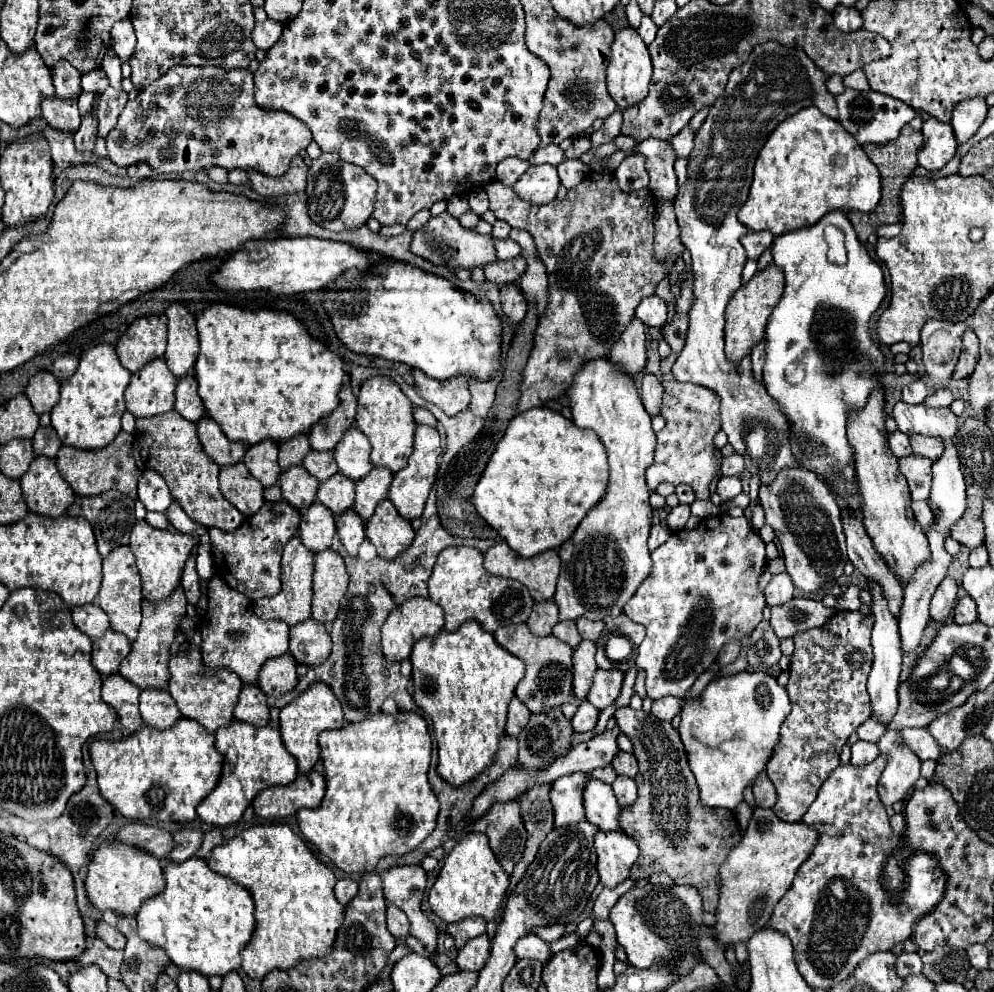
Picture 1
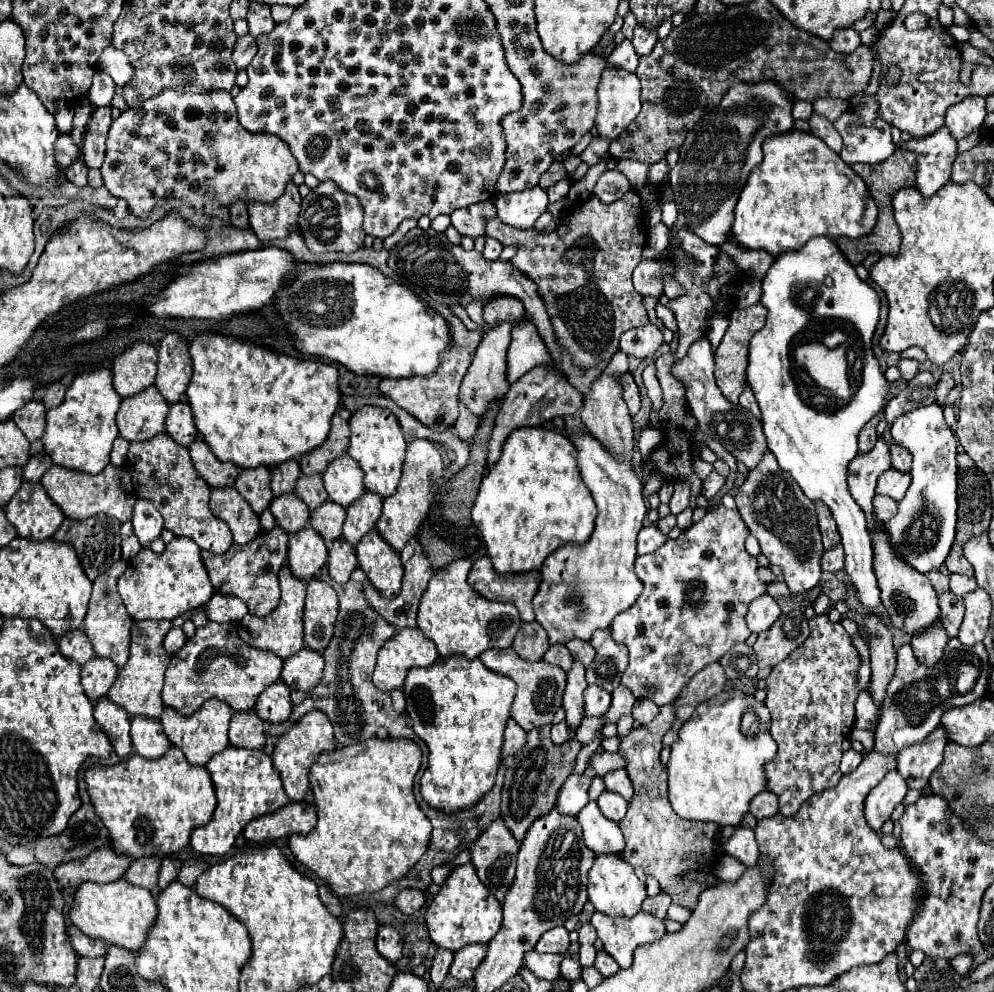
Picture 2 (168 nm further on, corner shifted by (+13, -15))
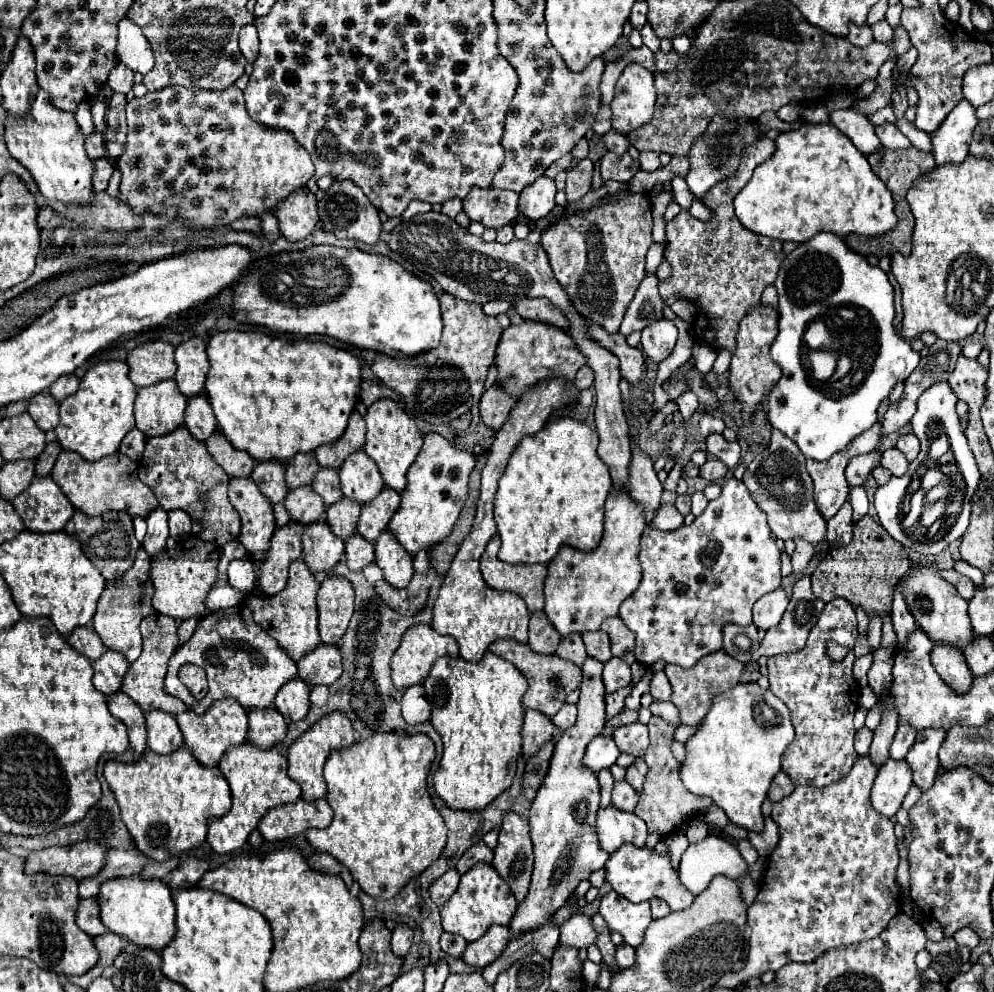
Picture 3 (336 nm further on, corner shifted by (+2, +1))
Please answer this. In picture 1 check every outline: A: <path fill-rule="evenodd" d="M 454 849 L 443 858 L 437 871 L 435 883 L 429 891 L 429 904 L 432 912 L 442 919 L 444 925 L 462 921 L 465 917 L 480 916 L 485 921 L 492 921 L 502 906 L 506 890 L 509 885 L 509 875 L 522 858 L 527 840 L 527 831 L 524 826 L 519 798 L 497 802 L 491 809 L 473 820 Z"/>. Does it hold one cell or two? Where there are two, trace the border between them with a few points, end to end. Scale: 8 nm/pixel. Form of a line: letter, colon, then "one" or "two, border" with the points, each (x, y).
A: two, border (468, 831), (481, 831), (487, 837), (488, 844), (495, 858), (508, 875)

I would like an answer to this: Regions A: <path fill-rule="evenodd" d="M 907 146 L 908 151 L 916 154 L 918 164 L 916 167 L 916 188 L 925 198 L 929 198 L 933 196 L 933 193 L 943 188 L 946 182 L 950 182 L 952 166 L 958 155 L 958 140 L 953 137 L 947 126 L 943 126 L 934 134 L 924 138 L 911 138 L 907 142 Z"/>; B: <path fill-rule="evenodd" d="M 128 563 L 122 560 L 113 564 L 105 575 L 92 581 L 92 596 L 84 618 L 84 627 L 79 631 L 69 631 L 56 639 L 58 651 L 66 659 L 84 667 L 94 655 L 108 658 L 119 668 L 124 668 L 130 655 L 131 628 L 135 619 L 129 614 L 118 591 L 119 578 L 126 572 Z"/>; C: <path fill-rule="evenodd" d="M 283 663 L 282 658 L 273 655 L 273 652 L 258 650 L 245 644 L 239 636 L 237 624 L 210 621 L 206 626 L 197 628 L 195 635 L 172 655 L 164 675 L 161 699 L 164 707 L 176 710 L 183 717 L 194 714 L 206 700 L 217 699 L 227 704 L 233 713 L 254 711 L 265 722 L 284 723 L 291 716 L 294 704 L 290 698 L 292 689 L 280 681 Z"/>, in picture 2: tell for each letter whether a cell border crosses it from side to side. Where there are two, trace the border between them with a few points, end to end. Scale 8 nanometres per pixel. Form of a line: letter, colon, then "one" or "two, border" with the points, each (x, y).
A: one
B: two, border (83, 629), (89, 642), (95, 654)
C: two, border (279, 681), (271, 683), (258, 696), (253, 707), (254, 710)

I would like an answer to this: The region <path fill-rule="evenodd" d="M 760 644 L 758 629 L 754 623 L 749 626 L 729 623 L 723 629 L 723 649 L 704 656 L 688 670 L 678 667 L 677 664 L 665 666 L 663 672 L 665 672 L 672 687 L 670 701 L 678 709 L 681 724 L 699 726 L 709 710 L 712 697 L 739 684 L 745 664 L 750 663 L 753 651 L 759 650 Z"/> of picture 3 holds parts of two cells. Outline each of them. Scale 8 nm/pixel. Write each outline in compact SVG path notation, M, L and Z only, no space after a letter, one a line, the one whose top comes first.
M729 623L723 629L723 650L742 664L750 663L752 653L759 650L757 626L738 626Z
M723 649L704 656L688 670L678 667L677 664L666 665L663 672L672 687L670 701L678 709L681 724L698 727L709 710L712 697L739 684L744 666L745 664L729 656Z

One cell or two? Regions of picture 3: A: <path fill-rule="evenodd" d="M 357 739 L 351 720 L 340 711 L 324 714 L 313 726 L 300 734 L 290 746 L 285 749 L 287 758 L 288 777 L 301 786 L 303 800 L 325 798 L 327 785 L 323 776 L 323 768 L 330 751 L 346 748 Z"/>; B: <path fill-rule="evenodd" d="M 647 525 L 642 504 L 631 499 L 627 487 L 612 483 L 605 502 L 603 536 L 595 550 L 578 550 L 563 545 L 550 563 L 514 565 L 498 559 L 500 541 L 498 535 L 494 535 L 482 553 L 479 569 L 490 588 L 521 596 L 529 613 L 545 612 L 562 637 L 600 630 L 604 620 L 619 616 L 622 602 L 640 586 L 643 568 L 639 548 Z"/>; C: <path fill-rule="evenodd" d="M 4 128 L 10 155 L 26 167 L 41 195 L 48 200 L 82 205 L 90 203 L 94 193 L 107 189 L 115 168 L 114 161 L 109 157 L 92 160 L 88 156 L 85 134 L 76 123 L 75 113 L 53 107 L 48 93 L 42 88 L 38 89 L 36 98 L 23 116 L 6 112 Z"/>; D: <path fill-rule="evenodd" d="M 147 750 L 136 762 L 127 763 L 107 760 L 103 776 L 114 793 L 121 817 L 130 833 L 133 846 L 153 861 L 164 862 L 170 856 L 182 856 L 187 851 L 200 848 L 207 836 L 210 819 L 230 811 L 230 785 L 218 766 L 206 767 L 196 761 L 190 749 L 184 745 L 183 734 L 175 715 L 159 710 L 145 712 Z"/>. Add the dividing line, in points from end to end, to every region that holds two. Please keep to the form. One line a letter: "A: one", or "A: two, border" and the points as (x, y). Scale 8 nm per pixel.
A: one
B: two, border (547, 563), (547, 575), (543, 586), (543, 610)
C: two, border (92, 160), (91, 184), (95, 192)
D: two, border (183, 745), (169, 753), (162, 754), (149, 748), (147, 749)

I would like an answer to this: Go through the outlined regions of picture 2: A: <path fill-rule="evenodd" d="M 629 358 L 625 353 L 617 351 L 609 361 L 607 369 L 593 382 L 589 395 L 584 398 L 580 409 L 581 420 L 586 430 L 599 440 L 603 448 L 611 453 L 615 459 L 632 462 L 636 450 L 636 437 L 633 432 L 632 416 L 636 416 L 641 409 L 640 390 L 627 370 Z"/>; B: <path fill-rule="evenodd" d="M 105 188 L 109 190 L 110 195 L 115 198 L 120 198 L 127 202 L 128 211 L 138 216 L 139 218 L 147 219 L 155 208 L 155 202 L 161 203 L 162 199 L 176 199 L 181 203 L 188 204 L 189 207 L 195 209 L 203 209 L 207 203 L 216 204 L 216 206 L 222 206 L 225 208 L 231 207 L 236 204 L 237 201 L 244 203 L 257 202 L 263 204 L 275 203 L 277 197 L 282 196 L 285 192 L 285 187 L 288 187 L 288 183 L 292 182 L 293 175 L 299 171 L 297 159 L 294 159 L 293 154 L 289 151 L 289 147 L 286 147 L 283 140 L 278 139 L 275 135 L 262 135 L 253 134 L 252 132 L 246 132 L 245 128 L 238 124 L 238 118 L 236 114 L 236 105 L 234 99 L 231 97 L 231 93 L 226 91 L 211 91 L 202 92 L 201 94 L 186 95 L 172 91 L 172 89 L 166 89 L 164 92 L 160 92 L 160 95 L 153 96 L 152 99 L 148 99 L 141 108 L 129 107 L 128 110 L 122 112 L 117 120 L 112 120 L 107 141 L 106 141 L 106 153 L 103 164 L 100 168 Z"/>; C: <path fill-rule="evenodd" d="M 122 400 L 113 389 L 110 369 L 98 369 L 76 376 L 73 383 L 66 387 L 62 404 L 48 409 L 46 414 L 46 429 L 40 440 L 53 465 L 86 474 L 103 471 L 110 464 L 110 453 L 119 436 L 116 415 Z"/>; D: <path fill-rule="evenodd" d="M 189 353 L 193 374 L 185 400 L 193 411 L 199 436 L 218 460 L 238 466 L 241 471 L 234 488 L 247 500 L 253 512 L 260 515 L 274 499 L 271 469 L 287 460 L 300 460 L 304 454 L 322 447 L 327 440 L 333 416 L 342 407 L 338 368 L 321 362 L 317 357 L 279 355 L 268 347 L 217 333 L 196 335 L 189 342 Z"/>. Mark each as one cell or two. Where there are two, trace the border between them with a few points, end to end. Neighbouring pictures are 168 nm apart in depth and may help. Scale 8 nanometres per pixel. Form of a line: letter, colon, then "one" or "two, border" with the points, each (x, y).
A: two, border (627, 371), (619, 377), (619, 382), (622, 399), (631, 417)
B: one
C: one
D: two, border (241, 470), (247, 467), (258, 466), (267, 467), (270, 470)

